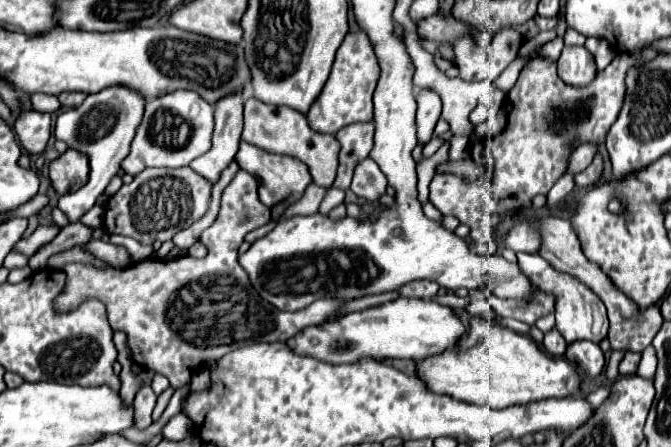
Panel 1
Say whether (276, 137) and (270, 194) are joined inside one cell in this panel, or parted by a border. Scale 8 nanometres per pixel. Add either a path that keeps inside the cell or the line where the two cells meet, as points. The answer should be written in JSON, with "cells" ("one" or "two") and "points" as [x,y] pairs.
{"cells":"two","points":[[242,141],[248,142],[252,146],[258,146],[261,150],[266,150],[267,152],[297,158],[297,160],[300,160],[309,167],[313,183]]}

